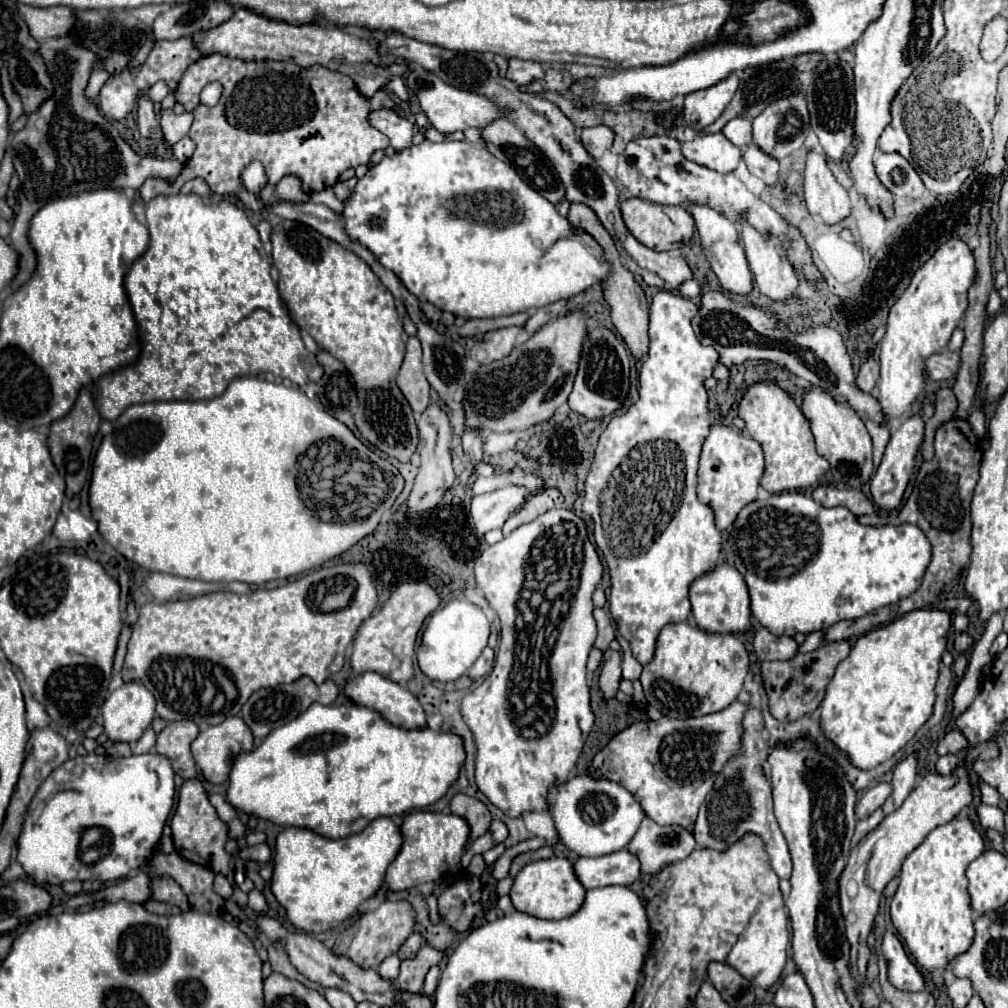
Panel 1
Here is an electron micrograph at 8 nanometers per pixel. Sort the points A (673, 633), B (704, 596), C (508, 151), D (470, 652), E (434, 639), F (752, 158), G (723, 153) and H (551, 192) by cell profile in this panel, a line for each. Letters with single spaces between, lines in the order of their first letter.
A
B
C H
D E
F
G

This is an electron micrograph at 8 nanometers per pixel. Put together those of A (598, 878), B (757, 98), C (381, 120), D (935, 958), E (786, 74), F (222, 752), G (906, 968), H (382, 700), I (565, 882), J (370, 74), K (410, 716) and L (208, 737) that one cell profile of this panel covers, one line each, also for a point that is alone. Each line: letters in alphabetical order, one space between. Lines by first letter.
A
B E
C
D
F L
G
H K
I
J

